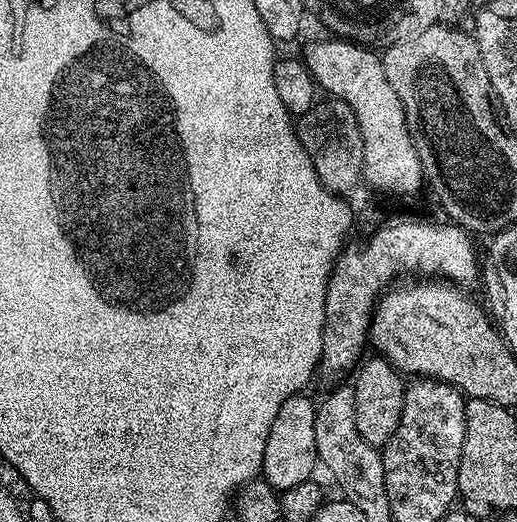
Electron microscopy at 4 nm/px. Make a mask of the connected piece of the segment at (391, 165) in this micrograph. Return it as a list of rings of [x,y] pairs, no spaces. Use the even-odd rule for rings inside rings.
[[[340,38],[314,41],[309,47],[307,65],[314,82],[326,95],[343,99],[355,112],[359,130],[365,130],[364,181],[385,194],[415,193],[425,182],[425,172],[421,169],[419,152],[415,152],[405,109],[395,88],[391,88],[391,80],[387,80],[387,72],[383,72],[380,57],[368,46],[353,50]]]

